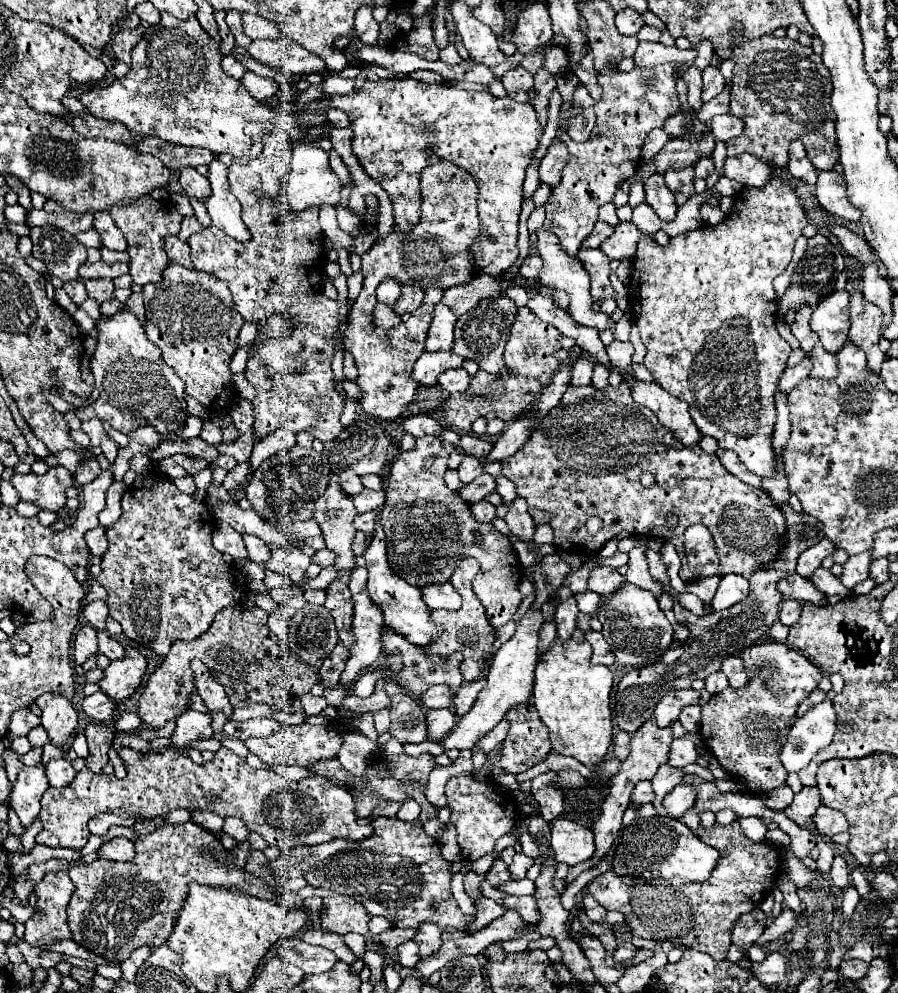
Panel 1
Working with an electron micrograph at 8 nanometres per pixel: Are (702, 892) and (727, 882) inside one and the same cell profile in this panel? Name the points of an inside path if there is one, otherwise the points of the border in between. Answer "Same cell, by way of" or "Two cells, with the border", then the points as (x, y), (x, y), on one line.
Same cell, by way of (704, 892)

